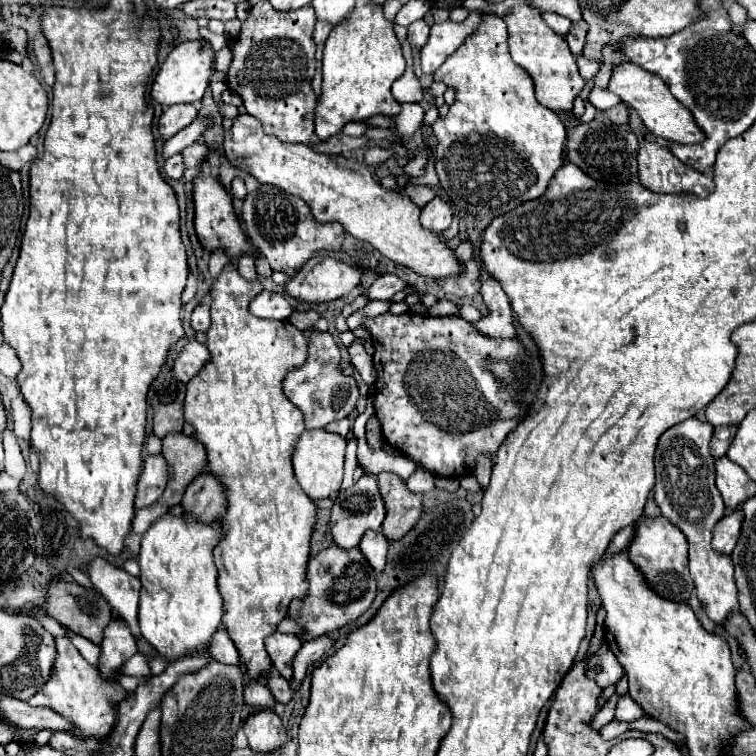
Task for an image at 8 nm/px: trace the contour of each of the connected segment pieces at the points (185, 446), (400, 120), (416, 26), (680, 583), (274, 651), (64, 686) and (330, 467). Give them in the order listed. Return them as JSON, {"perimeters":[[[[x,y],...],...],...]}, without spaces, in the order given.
{"perimeters":[[[[172,433],[162,439],[162,457],[170,467],[170,481],[166,487],[170,491],[170,505],[178,505],[188,483],[206,467],[204,447],[182,433]]],[[[402,103],[400,113],[392,117],[394,131],[400,135],[402,141],[408,141],[418,129],[424,125],[424,109],[418,103]]],[[[420,19],[420,21],[414,21],[410,27],[408,27],[408,43],[412,49],[422,49],[428,41],[428,33],[430,33],[430,27]]],[[[640,519],[634,539],[628,547],[630,559],[644,573],[648,585],[668,601],[688,601],[694,589],[694,581],[688,573],[688,543],[684,533],[668,519]]],[[[276,631],[266,639],[266,651],[272,659],[274,669],[288,681],[292,679],[292,657],[300,647],[302,643],[296,635],[284,635]]],[[[66,637],[56,639],[56,647],[58,647],[58,657],[54,663],[50,681],[28,703],[34,707],[40,707],[40,705],[50,707],[54,713],[68,719],[74,727],[72,729],[74,737],[80,737],[80,739],[92,737],[98,741],[106,739],[112,733],[114,723],[118,719],[118,705],[122,699],[126,699],[128,693],[112,679],[102,679],[98,667],[90,665],[80,655],[80,651],[72,645],[70,639],[66,639]]],[[[306,429],[304,435],[300,435],[292,457],[294,473],[298,477],[298,483],[312,501],[330,499],[340,491],[344,477],[344,451],[346,451],[346,439],[336,433],[328,433],[324,429]]]]}

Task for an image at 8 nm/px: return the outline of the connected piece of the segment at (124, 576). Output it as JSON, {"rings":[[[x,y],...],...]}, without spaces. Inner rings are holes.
{"rings":[[[94,557],[84,569],[92,585],[108,599],[112,609],[126,619],[132,633],[138,637],[140,653],[154,653],[154,649],[138,635],[138,597],[140,579],[128,575],[124,569],[110,565],[102,557]]]}

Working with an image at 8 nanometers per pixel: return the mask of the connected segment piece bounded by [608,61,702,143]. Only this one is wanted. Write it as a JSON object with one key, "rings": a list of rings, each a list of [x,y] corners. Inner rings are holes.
{"rings":[[[630,61],[618,63],[612,69],[608,89],[612,93],[616,93],[622,99],[622,103],[636,109],[636,113],[640,115],[646,129],[650,129],[654,135],[658,135],[666,141],[676,141],[676,143],[698,143],[698,141],[702,141],[702,131],[698,131],[694,117],[674,99],[674,95],[670,95],[670,89],[666,87],[666,83],[662,83],[662,79],[658,79],[654,73],[634,65]]]}

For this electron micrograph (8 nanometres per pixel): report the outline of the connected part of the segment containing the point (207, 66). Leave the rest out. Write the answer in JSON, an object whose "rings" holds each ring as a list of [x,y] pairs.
{"rings":[[[196,39],[196,41],[184,41],[178,47],[170,51],[166,61],[162,63],[158,75],[152,83],[152,99],[160,105],[174,105],[174,103],[194,103],[200,101],[206,93],[214,69],[214,47],[208,39]]]}

